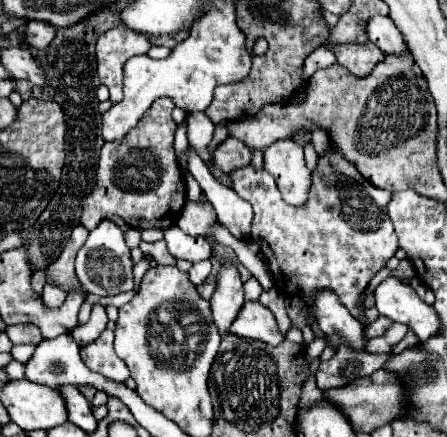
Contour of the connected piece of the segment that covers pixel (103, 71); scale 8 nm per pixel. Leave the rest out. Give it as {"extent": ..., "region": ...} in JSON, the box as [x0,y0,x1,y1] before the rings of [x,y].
{"extent":[96,27,152,103],"region":[[[114,27],[100,35],[96,43],[96,59],[100,63],[100,81],[110,89],[112,103],[122,97],[122,67],[134,55],[148,53],[152,45],[146,35],[132,31],[130,27]]]}

